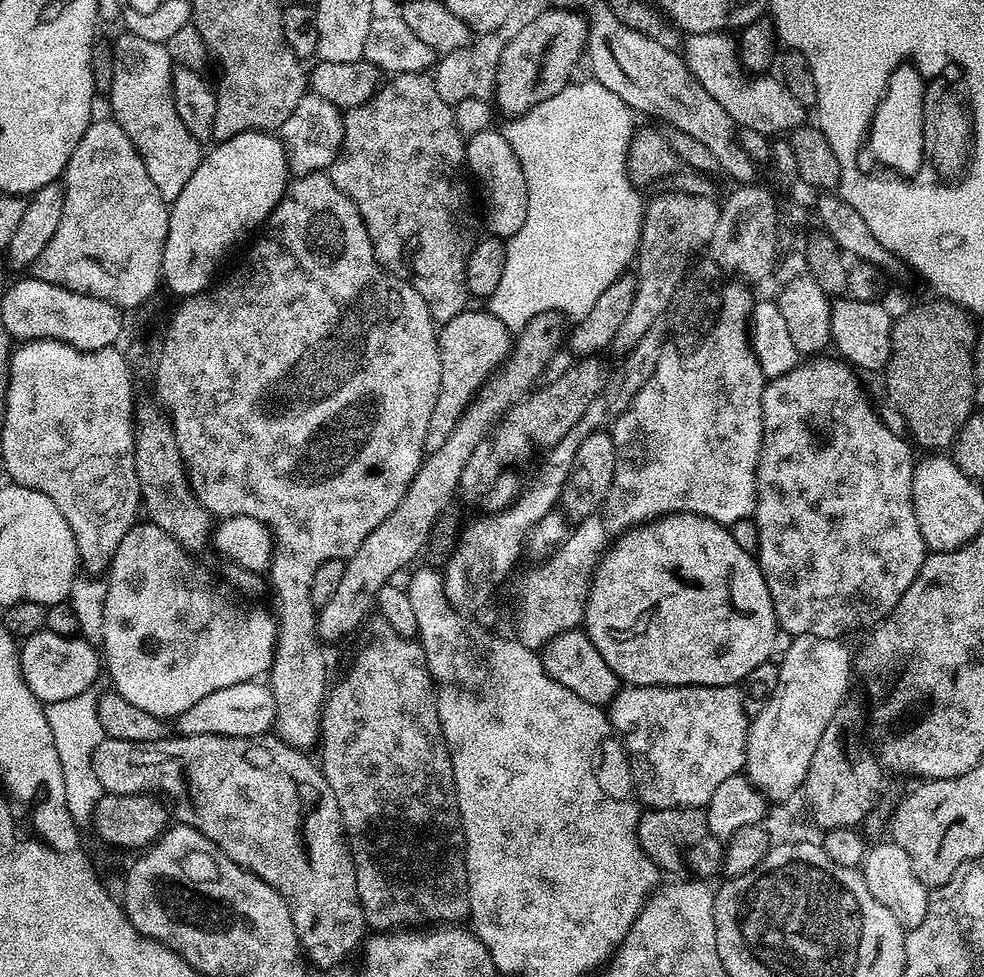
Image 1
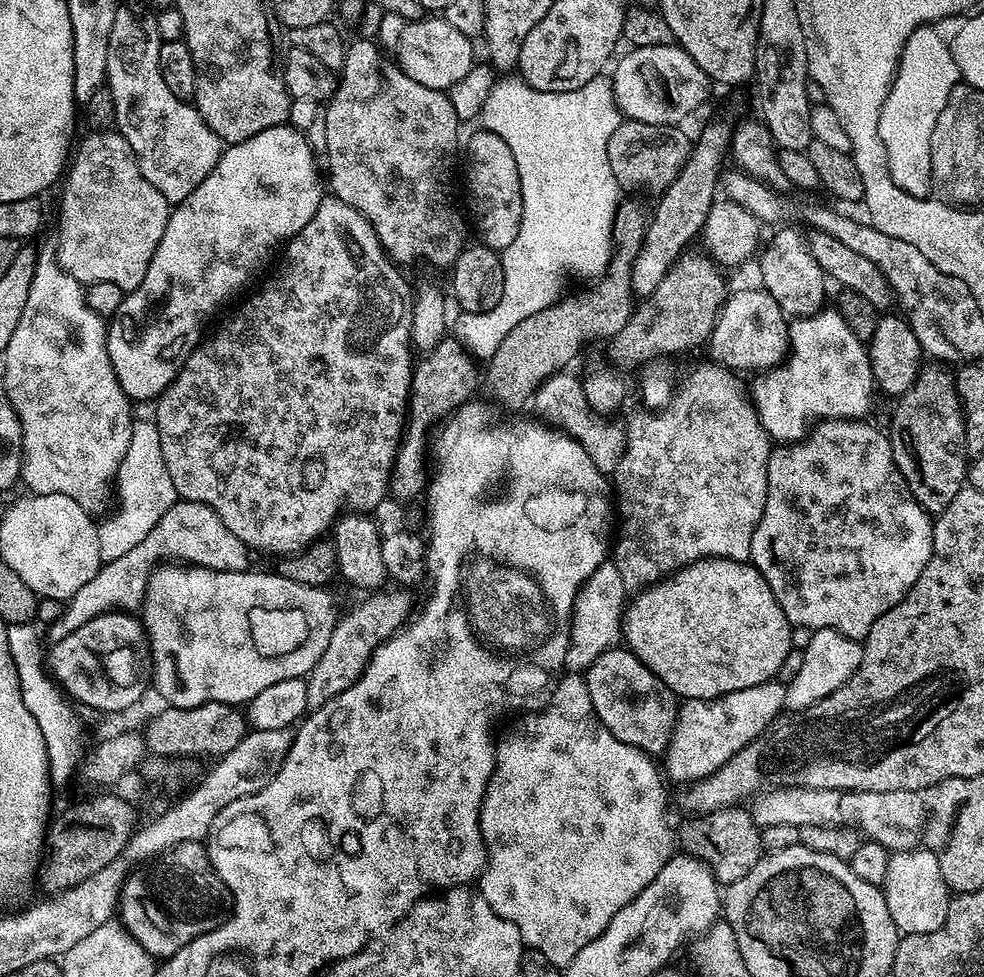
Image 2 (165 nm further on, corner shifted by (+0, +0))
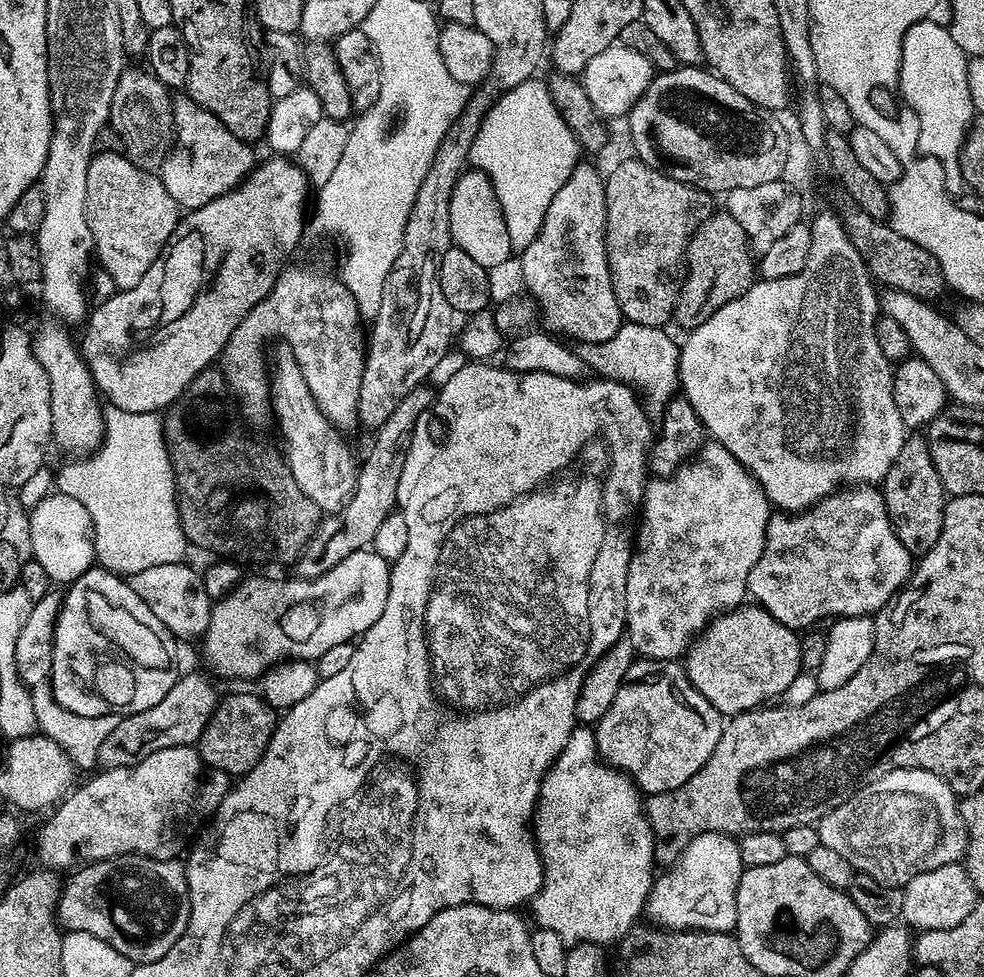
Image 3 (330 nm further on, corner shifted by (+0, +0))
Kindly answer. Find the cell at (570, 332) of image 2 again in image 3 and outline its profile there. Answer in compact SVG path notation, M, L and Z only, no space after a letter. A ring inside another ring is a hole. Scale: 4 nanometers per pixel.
M635 158L624 160L621 164L616 164L612 168L612 173L607 173L604 181L604 193L606 194L606 250L608 251L608 265L610 266L610 274L612 275L612 285L614 286L614 298L620 300L620 315L627 322L641 324L642 326L664 328L667 320L671 321L676 308L676 293L678 291L677 277L672 277L676 272L676 267L683 265L686 260L688 251L688 243L693 234L698 230L698 226L702 222L706 222L706 218L712 215L714 205L712 205L713 197L709 193L703 192L700 188L695 188L692 184L687 184L681 180L676 180L667 172L659 167L644 164Z

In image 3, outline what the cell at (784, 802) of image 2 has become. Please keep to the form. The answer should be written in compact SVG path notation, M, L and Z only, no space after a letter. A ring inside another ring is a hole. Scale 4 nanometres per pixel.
M921 768L890 770L890 774L878 778L878 782L870 782L864 788L859 788L846 802L842 802L842 806L830 810L830 814L826 814L818 821L818 827L821 844L830 846L830 850L835 850L837 854L842 854L842 858L846 858L846 862L850 862L850 866L856 872L866 874L891 888L903 888L905 884L910 882L910 878L918 878L918 874L926 874L926 870L938 870L938 866L946 866L947 864L959 864L963 861L964 854L968 850L968 827L964 825L956 793L950 790L946 781L938 778L938 774L930 774L930 770L922 770Z

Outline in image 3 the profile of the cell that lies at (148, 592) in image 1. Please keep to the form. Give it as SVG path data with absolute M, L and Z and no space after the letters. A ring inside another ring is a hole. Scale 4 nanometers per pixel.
M365 550L350 554L350 558L342 558L342 562L338 562L338 566L334 566L334 570L326 570L326 574L322 574L313 580L302 580L299 578L291 578L292 580L267 580L264 576L256 576L253 580L248 578L241 579L240 583L232 588L227 594L219 597L211 605L212 613L209 616L208 629L203 634L202 643L204 643L204 660L208 663L208 668L212 672L217 672L220 676L237 676L240 680L252 680L260 678L277 662L302 660L315 662L319 660L322 654L326 654L326 650L330 650L333 646L342 646L343 644L351 644L357 638L363 636L366 630L370 630L370 626L374 626L374 622L378 622L378 618L382 618L382 610L386 610L386 598L390 594L390 574L392 569L390 562L386 558L382 558L377 552Z

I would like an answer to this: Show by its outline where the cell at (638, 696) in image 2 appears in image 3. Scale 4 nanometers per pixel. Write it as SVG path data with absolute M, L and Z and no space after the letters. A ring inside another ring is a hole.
M636 658L610 710L594 725L596 751L604 763L626 773L641 793L653 796L690 782L714 754L724 725L720 711L694 690L683 663Z

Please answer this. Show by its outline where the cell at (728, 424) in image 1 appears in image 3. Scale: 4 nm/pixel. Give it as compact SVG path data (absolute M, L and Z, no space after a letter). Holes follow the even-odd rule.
M715 442L705 443L703 448L687 463L681 464L672 476L664 479L652 478L644 485L644 499L638 509L638 527L634 532L634 547L630 566L626 574L626 639L633 644L637 657L645 660L675 660L679 661L687 653L692 641L712 623L716 616L739 608L748 596L748 579L750 570L754 570L754 562L762 558L762 550L766 542L766 526L770 515L770 505L766 494L760 489L760 483L726 450L726 446Z

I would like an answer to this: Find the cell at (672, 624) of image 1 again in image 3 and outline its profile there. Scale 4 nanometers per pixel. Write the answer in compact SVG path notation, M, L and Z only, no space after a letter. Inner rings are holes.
M745 602L713 618L712 623L692 641L682 660L684 672L725 717L767 705L783 697L786 686L801 672L800 636L787 628L755 602Z

